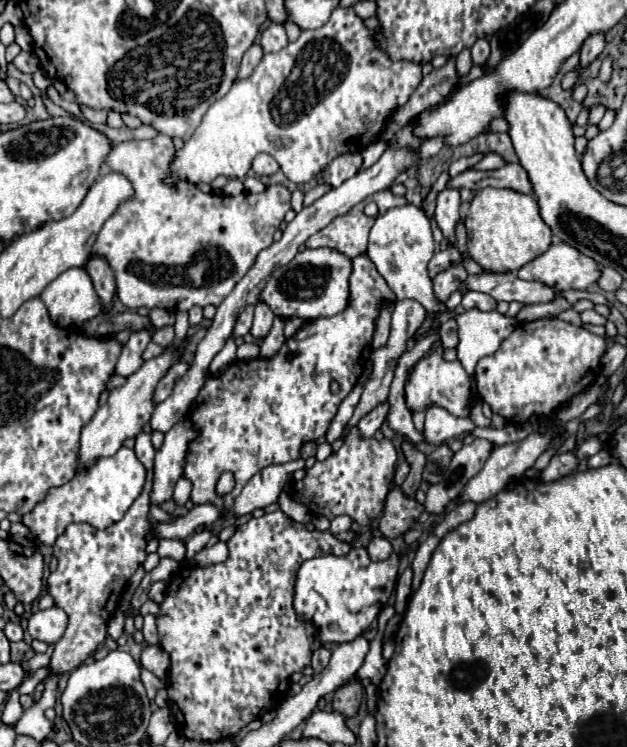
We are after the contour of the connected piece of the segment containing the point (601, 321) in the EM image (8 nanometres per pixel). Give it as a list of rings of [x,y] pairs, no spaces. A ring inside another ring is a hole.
[[[590,309],[590,311],[584,311],[580,317],[582,317],[582,323],[584,323],[584,325],[606,325],[606,317],[598,315],[594,309]]]

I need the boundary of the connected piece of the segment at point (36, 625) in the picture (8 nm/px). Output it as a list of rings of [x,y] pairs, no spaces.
[[[52,607],[46,611],[36,611],[28,621],[28,633],[32,639],[44,643],[56,643],[68,625],[68,617],[62,609]]]

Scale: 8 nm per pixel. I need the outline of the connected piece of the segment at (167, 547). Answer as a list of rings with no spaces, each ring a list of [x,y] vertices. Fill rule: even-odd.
[[[162,539],[158,545],[158,555],[160,557],[174,557],[174,559],[182,559],[184,557],[184,541],[178,539]]]

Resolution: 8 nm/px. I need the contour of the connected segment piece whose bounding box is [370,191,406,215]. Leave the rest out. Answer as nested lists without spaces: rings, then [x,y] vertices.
[[[380,191],[380,193],[374,193],[370,199],[378,205],[378,215],[386,213],[386,211],[388,211],[388,209],[392,209],[392,207],[402,207],[402,205],[406,205],[406,197],[392,195],[390,191]]]

